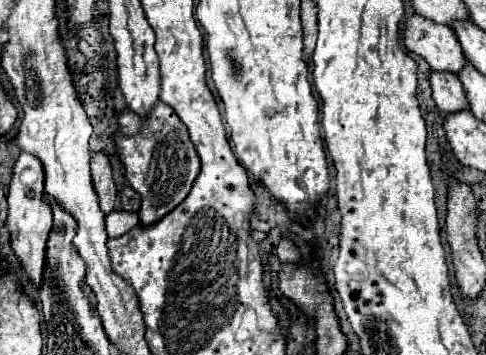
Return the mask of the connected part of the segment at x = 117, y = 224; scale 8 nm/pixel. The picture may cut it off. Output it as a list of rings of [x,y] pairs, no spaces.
[[[111,211],[105,221],[107,221],[107,235],[119,237],[125,231],[133,229],[135,225],[139,225],[139,213],[135,213],[135,211]]]

